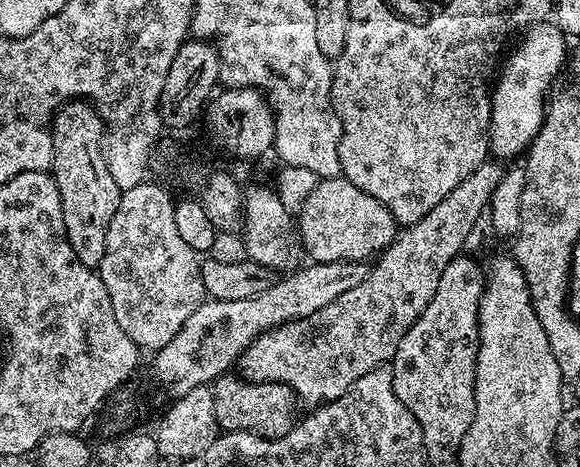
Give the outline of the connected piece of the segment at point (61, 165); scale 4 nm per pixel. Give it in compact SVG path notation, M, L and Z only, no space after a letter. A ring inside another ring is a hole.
M69 100L60 105L52 118L52 166L51 174L62 198L62 214L64 215L64 234L68 244L78 254L86 267L96 270L102 262L102 254L106 250L106 230L110 226L110 218L114 218L114 210L118 210L120 187L114 178L110 178L110 170L104 157L104 121L100 113L87 100Z

